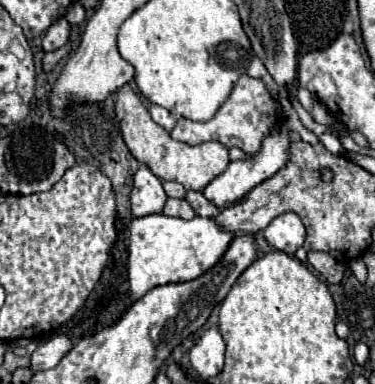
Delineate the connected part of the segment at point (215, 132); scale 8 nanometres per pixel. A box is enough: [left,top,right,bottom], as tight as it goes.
[171,75,277,153]

